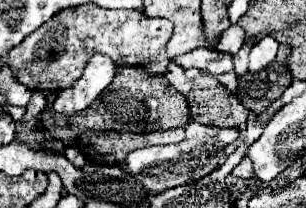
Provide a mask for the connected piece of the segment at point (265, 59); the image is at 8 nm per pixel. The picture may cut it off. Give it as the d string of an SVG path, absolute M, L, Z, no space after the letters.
M263 37L250 51L250 71L257 73L275 60L279 44L273 37Z

